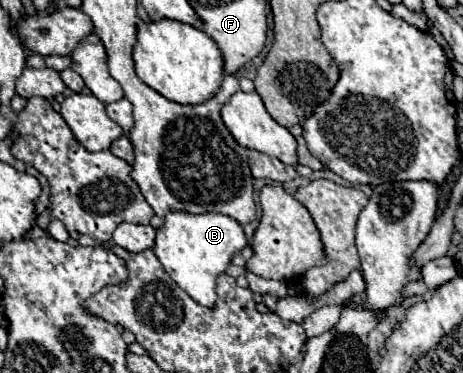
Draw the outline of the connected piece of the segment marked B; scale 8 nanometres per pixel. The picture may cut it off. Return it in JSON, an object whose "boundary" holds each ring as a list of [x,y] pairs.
{"boundary":[[[168,211],[168,215],[164,217],[164,225],[156,229],[154,253],[180,289],[184,289],[196,303],[212,307],[216,301],[216,277],[228,269],[232,255],[244,247],[246,237],[242,225],[236,223],[236,219],[232,217],[220,213],[192,215],[186,211]]]}

